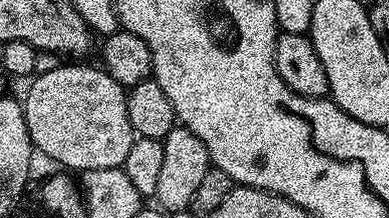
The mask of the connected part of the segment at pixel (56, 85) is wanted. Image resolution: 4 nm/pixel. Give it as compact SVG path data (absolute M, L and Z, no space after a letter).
M80 61L65 63L68 63L65 67L58 65L49 72L37 74L27 84L28 96L23 96L22 106L33 148L69 167L64 168L69 172L123 168L134 142L128 91L99 66L83 67Z

